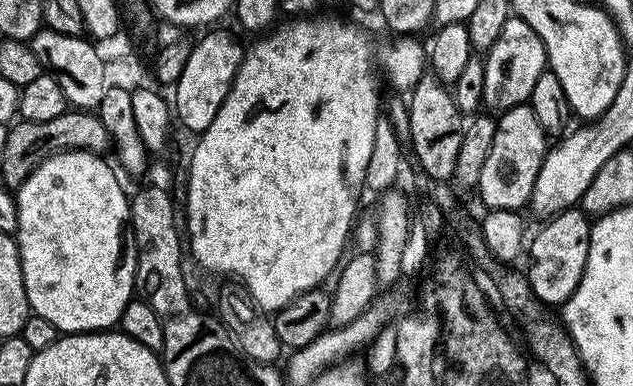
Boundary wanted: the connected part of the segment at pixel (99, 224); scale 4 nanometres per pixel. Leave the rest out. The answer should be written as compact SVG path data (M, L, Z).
M68 151L66 153L52 152L44 156L43 161L23 181L23 186L17 189L17 208L19 211L19 227L17 240L19 243L19 258L23 261L23 278L25 279L25 295L29 295L32 314L41 319L49 319L60 334L98 333L118 326L121 315L135 293L135 232L131 229L131 203L129 193L123 190L119 177L103 162L104 158L97 153L86 151Z

